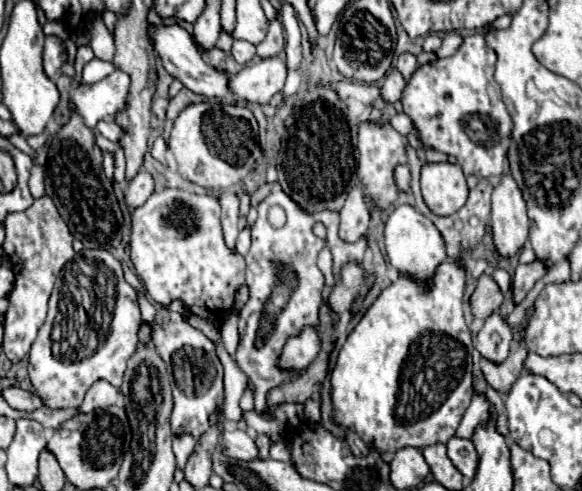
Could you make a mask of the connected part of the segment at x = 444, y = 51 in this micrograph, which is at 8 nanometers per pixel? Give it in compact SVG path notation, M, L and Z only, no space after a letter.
M446 33L442 37L442 47L436 51L438 57L448 57L456 53L456 47L460 47L460 43L464 43L464 37L460 33Z

